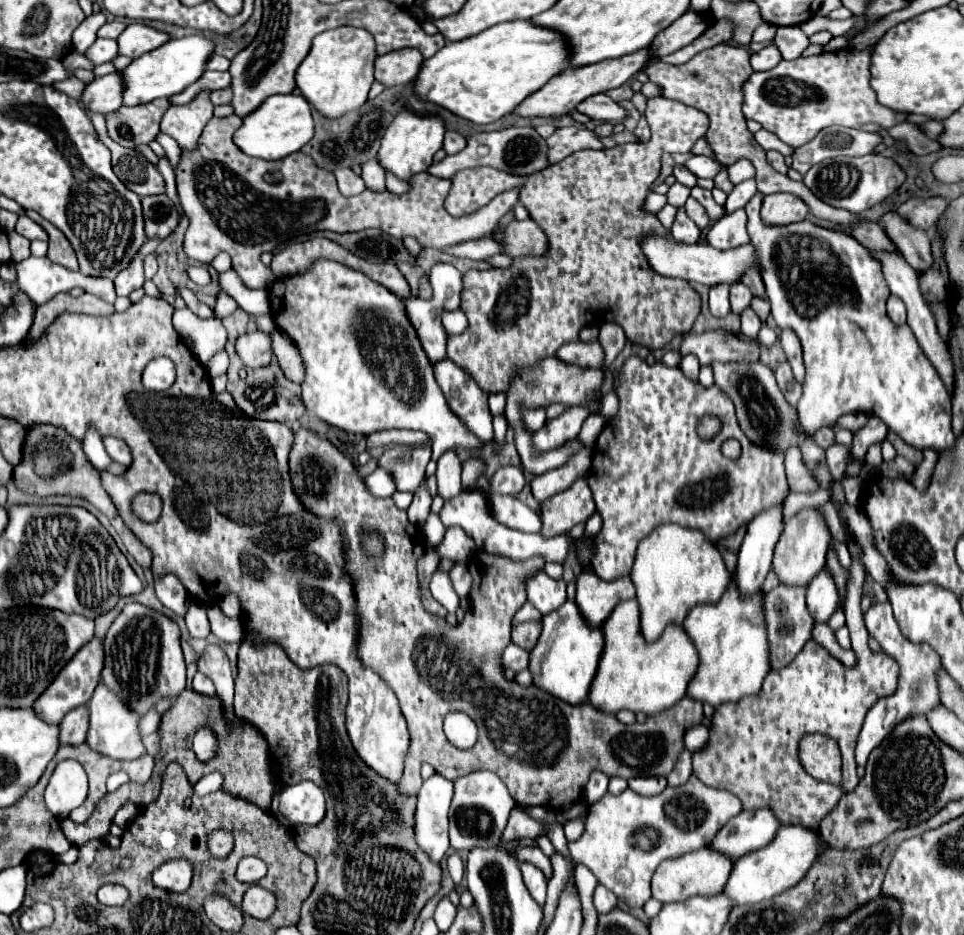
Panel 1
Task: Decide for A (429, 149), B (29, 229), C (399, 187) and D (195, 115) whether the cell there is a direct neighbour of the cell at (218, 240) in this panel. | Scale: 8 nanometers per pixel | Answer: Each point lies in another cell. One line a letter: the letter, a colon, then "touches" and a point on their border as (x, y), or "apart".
A: touches (416, 173)
B: apart
C: touches (400, 194)
D: touches (198, 138)

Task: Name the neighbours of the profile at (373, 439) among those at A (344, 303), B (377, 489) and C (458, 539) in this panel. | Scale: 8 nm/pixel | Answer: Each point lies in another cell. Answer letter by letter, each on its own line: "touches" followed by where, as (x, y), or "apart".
A: touches (403, 428)
B: apart
C: apart

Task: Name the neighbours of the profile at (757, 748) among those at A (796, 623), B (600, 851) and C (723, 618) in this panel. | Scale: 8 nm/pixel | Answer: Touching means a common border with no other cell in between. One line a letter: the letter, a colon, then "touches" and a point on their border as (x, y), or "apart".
A: touches (793, 658)
B: touches (720, 788)
C: touches (746, 696)

